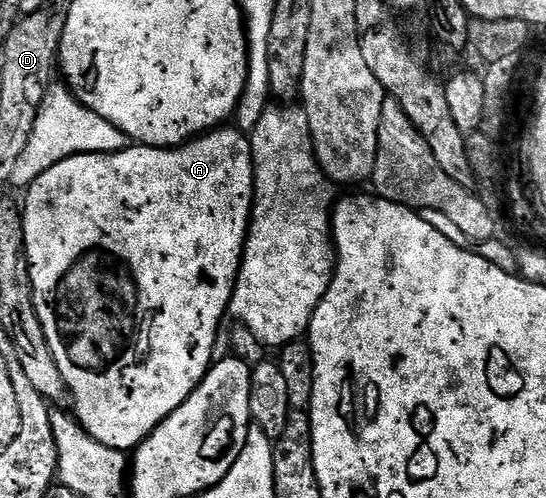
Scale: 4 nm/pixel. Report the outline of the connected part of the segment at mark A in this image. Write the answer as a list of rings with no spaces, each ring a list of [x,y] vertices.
[[[219,128],[219,129],[217,129],[217,130],[211,130],[211,131],[209,131],[209,132],[207,132],[207,133],[205,133],[205,134],[203,134],[203,135],[201,135],[201,136],[199,136],[199,137],[197,137],[197,138],[195,138],[195,139],[193,139],[193,140],[191,140],[191,141],[189,141],[189,142],[187,142],[187,143],[186,143],[186,145],[184,145],[184,146],[175,146],[175,147],[173,147],[173,148],[159,148],[159,147],[157,147],[157,146],[140,146],[140,145],[137,145],[137,144],[130,144],[130,145],[127,145],[127,147],[126,147],[126,149],[124,149],[124,150],[121,150],[121,151],[120,151],[120,152],[116,152],[116,153],[115,153],[115,154],[77,154],[77,155],[76,155],[76,156],[72,156],[72,157],[71,157],[71,158],[65,158],[65,159],[64,159],[64,160],[60,160],[60,161],[59,161],[59,162],[58,162],[58,163],[56,163],[56,165],[54,165],[54,166],[53,166],[53,167],[52,167],[52,168],[48,168],[48,172],[44,172],[44,173],[43,173],[43,174],[42,174],[42,175],[41,175],[41,176],[39,176],[39,177],[38,177],[38,179],[36,179],[36,180],[35,180],[35,181],[34,181],[34,183],[33,183],[33,184],[32,184],[32,185],[31,185],[31,186],[29,186],[29,187],[28,187],[28,189],[27,189],[27,190],[26,190],[26,191],[25,191],[25,194],[26,194],[26,210],[25,210],[25,206],[24,206],[24,213],[23,213],[23,214],[22,214],[22,219],[23,219],[23,220],[24,220],[24,240],[25,240],[25,241],[26,241],[26,251],[27,251],[27,252],[28,252],[28,264],[29,264],[29,265],[30,265],[30,275],[31,275],[31,276],[32,276],[32,292],[33,292],[33,293],[34,293],[34,303],[35,303],[35,304],[36,304],[36,312],[37,312],[37,313],[38,313],[38,315],[39,315],[39,316],[40,316],[40,324],[44,324],[44,336],[48,336],[48,348],[52,348],[52,356],[56,356],[56,364],[60,364],[60,376],[64,376],[64,380],[65,380],[65,381],[66,381],[66,383],[67,383],[67,384],[68,384],[68,388],[69,388],[69,389],[70,389],[70,397],[71,397],[71,399],[72,399],[72,407],[73,407],[73,406],[74,406],[74,410],[73,410],[73,409],[72,409],[72,414],[73,414],[73,417],[75,417],[75,418],[77,418],[77,420],[78,420],[78,422],[79,422],[79,423],[80,423],[80,424],[81,424],[81,426],[83,426],[83,428],[84,428],[84,429],[86,429],[86,430],[87,430],[87,431],[88,431],[88,432],[89,432],[89,433],[90,433],[90,435],[92,435],[92,437],[94,437],[94,438],[95,438],[95,439],[96,439],[96,440],[100,440],[100,444],[108,444],[108,448],[112,448],[112,449],[113,449],[113,450],[120,450],[120,451],[123,451],[123,452],[133,452],[133,451],[135,451],[135,450],[137,450],[137,448],[138,448],[138,446],[139,446],[139,444],[140,444],[140,443],[141,443],[141,442],[142,442],[142,441],[144,441],[144,440],[145,440],[145,438],[147,438],[147,437],[148,437],[148,435],[149,435],[149,434],[150,434],[150,433],[151,433],[151,432],[152,432],[152,431],[154,431],[154,429],[156,429],[156,427],[158,427],[158,426],[159,426],[159,424],[161,424],[161,423],[162,423],[162,421],[163,421],[163,420],[165,420],[165,418],[167,418],[167,417],[168,417],[168,416],[172,416],[172,412],[176,412],[176,408],[180,408],[180,407],[181,407],[181,406],[182,406],[182,405],[184,405],[184,404],[185,404],[185,403],[186,403],[186,401],[187,401],[187,400],[188,400],[188,396],[192,396],[192,392],[193,392],[193,391],[194,391],[194,390],[195,390],[195,388],[197,388],[197,387],[198,387],[198,386],[199,386],[199,384],[201,384],[201,382],[202,382],[202,378],[203,378],[203,377],[204,377],[204,376],[205,376],[205,375],[206,375],[206,373],[207,373],[207,372],[208,372],[208,371],[209,371],[209,370],[210,370],[210,367],[211,367],[211,365],[212,365],[212,363],[213,363],[213,362],[214,362],[214,361],[215,361],[215,358],[216,358],[216,353],[215,353],[215,354],[214,354],[214,345],[216,345],[216,344],[217,344],[217,342],[218,342],[218,329],[220,329],[220,328],[221,328],[221,326],[222,326],[222,317],[223,317],[223,318],[224,318],[224,319],[225,319],[225,318],[226,318],[226,317],[227,317],[227,314],[228,314],[228,311],[229,311],[229,308],[230,308],[230,298],[231,298],[231,297],[232,297],[232,296],[233,296],[233,295],[234,295],[234,285],[235,285],[235,284],[236,284],[236,283],[237,283],[237,282],[238,282],[238,269],[240,269],[240,267],[242,267],[242,253],[243,253],[243,252],[245,252],[245,250],[246,250],[246,235],[247,235],[247,234],[249,234],[249,232],[250,232],[250,219],[251,219],[251,217],[252,217],[252,215],[253,215],[253,213],[254,213],[254,157],[253,157],[253,156],[252,156],[252,148],[251,148],[251,147],[250,147],[250,139],[249,139],[249,137],[247,137],[247,135],[246,135],[246,134],[245,134],[245,133],[243,133],[243,131],[241,131],[241,130],[239,130],[239,129],[237,129],[237,128],[231,128],[231,130],[226,130],[226,129],[230,129],[230,128]]]

